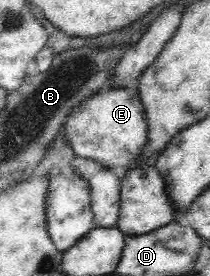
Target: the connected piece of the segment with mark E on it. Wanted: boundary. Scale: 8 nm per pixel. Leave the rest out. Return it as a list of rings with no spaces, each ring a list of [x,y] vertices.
[[[120,87],[110,88],[105,93],[96,91],[66,119],[63,135],[74,157],[98,161],[104,168],[113,169],[118,174],[136,169],[141,164],[140,153],[148,143],[144,106],[138,90],[136,87]]]

